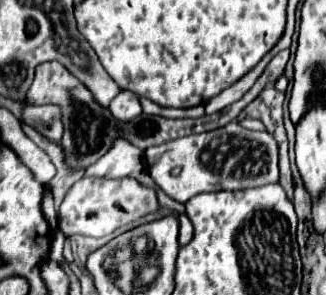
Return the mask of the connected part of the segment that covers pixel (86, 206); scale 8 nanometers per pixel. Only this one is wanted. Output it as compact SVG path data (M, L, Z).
M82 178L78 180L66 194L60 210L58 210L58 222L64 236L72 234L84 234L84 236L106 236L116 232L122 226L128 226L136 222L138 218L156 212L160 208L156 200L156 190L150 186L144 186L142 182L136 182L136 178Z

